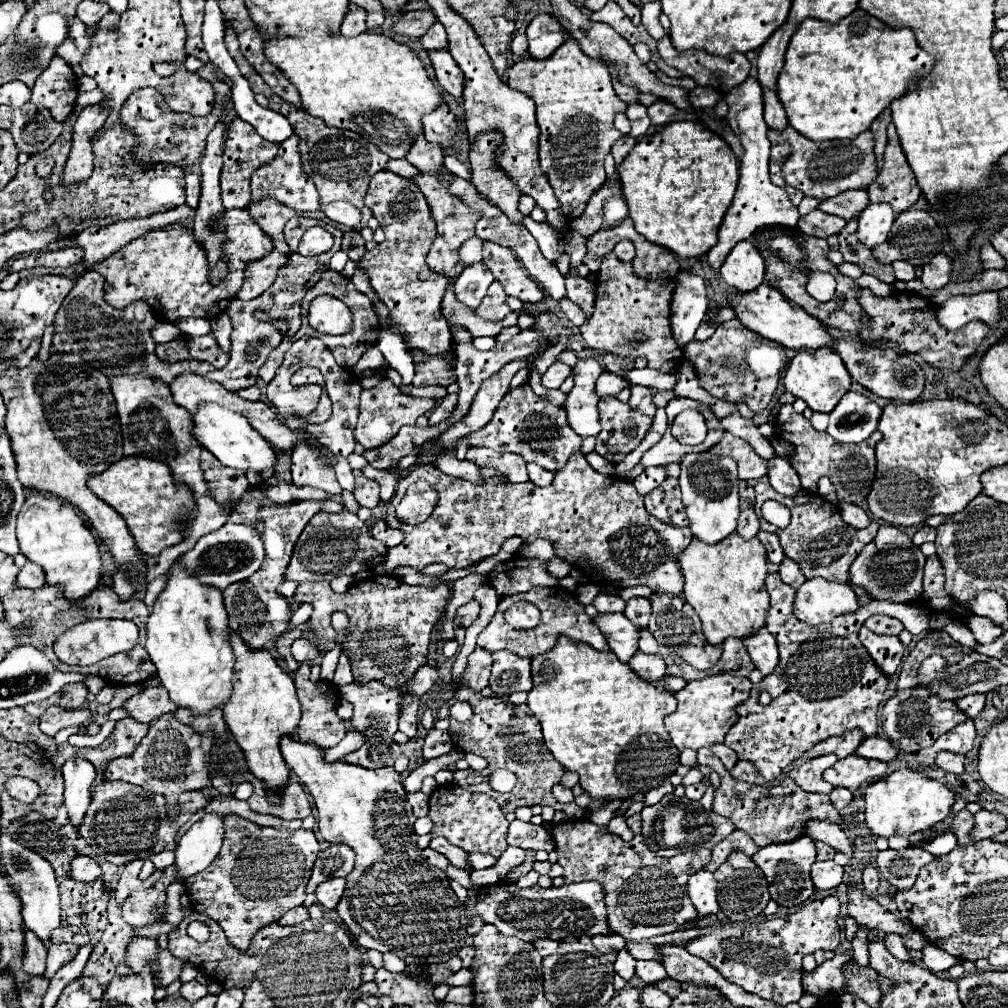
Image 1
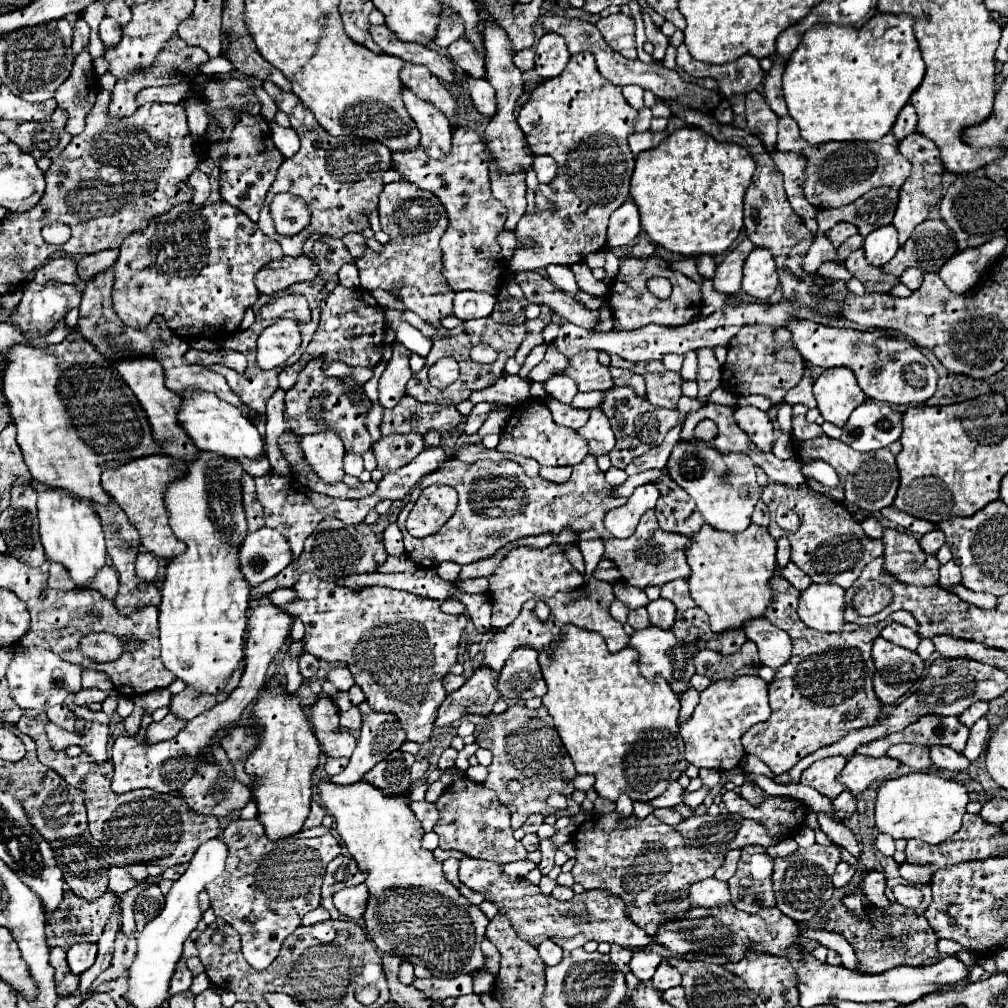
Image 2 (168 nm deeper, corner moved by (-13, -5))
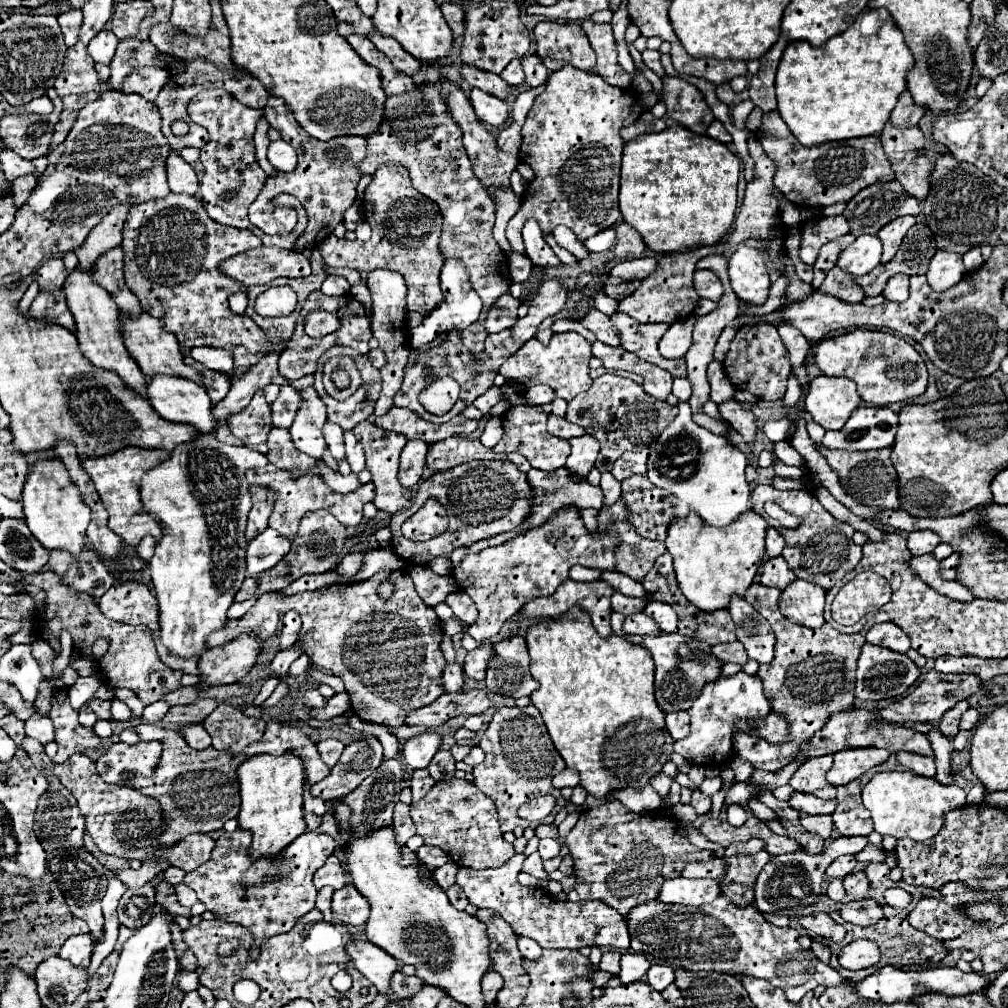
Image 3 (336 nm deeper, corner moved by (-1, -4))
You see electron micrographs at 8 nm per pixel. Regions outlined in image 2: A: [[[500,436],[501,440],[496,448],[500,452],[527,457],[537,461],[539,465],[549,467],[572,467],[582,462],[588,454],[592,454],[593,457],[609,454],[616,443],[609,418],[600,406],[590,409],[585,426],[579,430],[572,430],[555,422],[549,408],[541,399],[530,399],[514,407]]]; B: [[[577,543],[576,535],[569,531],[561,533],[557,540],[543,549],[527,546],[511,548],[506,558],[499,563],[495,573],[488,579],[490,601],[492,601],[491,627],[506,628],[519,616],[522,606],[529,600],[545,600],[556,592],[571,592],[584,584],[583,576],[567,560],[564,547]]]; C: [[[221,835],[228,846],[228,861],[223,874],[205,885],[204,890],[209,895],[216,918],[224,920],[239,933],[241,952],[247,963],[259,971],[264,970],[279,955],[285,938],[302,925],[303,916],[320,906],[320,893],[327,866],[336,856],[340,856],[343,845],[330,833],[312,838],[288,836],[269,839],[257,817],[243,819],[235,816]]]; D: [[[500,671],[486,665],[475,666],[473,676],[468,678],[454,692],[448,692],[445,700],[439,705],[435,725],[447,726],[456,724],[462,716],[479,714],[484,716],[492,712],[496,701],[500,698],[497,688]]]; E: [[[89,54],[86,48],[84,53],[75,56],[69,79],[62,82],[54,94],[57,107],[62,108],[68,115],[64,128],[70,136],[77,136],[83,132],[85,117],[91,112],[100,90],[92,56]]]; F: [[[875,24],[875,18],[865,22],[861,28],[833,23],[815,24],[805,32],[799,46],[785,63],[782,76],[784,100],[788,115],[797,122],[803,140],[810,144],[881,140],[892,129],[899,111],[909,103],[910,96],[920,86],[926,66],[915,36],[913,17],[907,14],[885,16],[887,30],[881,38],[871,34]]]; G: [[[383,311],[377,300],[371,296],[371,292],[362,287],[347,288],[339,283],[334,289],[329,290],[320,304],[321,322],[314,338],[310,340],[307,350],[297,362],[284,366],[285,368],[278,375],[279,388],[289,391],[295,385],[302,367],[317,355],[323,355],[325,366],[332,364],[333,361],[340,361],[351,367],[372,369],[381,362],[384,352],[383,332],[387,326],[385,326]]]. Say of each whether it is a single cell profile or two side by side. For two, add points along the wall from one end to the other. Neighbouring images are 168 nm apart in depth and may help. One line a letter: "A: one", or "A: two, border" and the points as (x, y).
A: two, border (575, 431), (587, 442), (588, 453)
B: one
C: one
D: one
E: one
F: one
G: one

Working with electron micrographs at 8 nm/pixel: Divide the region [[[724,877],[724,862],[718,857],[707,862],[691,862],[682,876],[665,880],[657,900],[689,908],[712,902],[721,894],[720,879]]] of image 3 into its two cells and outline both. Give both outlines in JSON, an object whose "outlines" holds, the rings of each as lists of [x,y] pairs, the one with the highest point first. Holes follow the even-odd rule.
{"outlines":[[[[714,857],[712,861],[688,863],[683,869],[682,877],[720,880],[724,877],[724,862],[722,859]]],[[[686,878],[665,880],[657,900],[666,904],[689,908],[712,902],[721,894],[720,880],[712,878]]]]}

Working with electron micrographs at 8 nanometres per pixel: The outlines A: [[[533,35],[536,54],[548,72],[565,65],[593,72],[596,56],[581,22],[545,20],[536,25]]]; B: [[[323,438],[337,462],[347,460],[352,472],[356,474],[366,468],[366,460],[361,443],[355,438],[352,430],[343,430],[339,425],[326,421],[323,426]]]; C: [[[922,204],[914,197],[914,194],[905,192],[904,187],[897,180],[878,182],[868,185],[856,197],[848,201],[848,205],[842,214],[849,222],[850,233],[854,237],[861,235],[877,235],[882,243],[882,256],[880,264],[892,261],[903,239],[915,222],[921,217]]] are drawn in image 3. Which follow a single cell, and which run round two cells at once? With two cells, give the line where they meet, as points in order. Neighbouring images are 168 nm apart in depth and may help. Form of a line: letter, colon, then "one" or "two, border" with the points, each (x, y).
A: one
B: two, border (344, 430), (342, 437), (346, 459)
C: two, border (917, 219), (911, 215), (901, 216), (885, 224), (876, 234)

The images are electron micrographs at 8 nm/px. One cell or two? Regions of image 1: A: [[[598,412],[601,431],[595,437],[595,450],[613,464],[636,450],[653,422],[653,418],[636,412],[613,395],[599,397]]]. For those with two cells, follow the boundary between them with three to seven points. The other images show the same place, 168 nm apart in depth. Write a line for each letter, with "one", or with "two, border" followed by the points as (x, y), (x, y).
A: one

